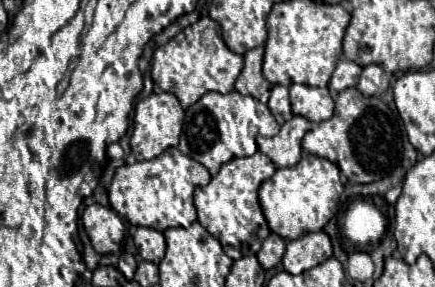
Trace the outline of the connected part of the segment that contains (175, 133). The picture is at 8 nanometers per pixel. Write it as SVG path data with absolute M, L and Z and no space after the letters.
M160 92L160 94L150 94L148 98L140 100L134 110L134 132L130 140L130 148L136 160L152 160L160 156L164 150L176 148L182 122L184 122L184 110L174 94Z

